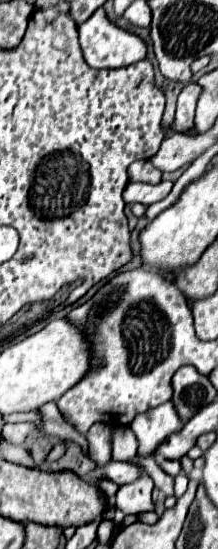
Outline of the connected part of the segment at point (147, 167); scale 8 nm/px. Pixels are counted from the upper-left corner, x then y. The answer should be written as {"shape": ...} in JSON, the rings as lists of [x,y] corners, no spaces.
{"shape":[[[149,159],[133,162],[128,168],[130,182],[158,184],[161,182],[162,172],[153,167]]]}

